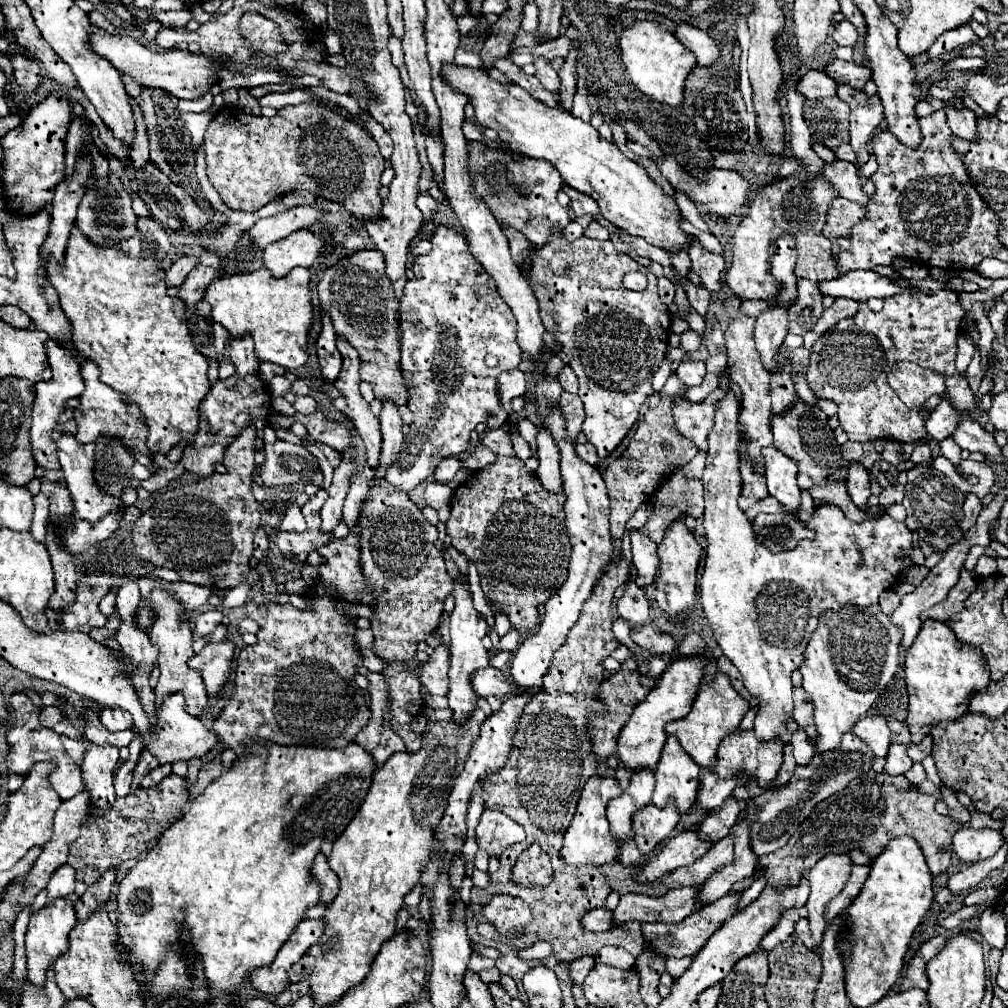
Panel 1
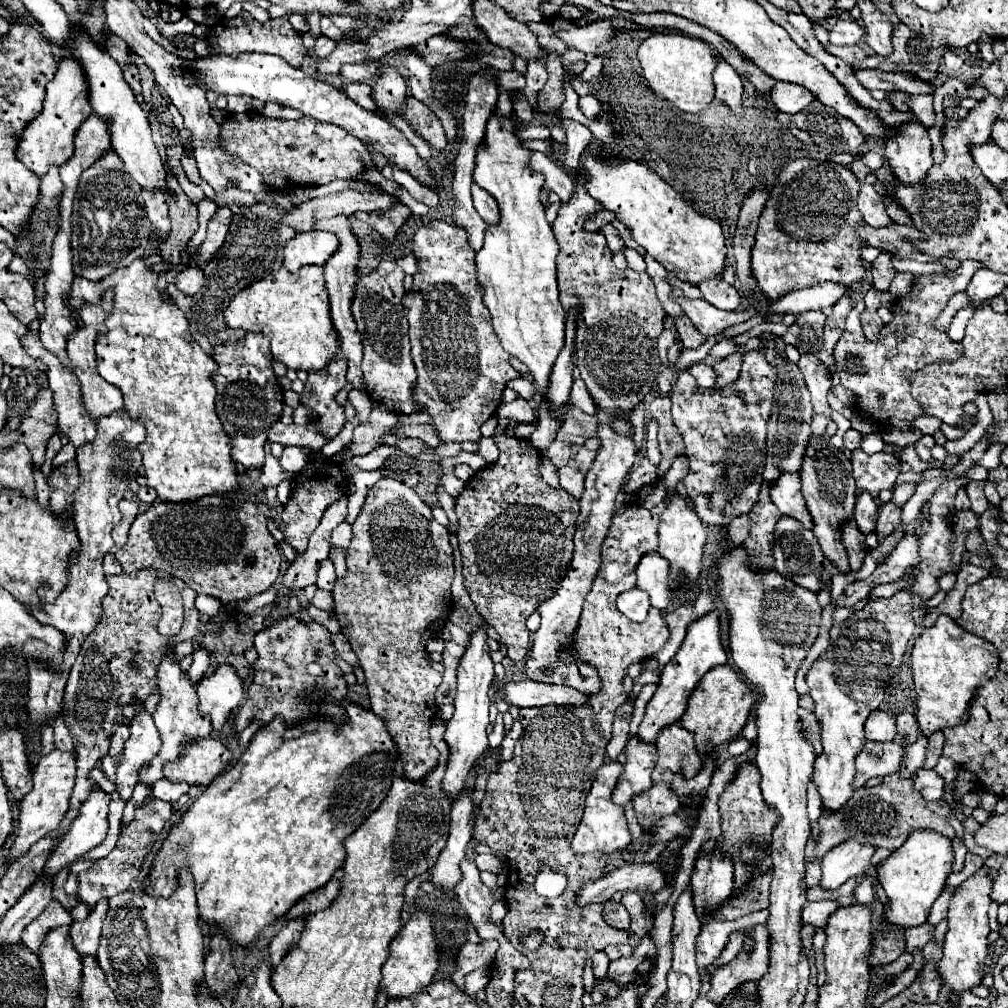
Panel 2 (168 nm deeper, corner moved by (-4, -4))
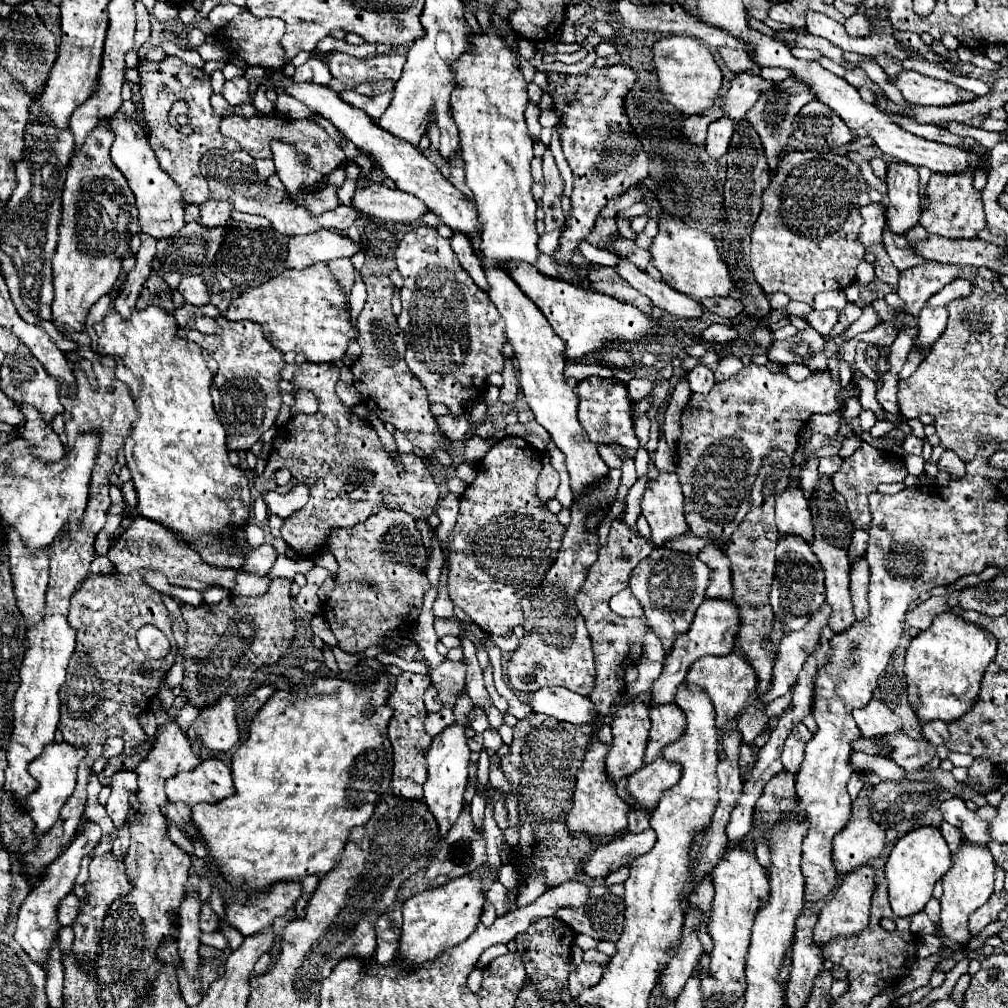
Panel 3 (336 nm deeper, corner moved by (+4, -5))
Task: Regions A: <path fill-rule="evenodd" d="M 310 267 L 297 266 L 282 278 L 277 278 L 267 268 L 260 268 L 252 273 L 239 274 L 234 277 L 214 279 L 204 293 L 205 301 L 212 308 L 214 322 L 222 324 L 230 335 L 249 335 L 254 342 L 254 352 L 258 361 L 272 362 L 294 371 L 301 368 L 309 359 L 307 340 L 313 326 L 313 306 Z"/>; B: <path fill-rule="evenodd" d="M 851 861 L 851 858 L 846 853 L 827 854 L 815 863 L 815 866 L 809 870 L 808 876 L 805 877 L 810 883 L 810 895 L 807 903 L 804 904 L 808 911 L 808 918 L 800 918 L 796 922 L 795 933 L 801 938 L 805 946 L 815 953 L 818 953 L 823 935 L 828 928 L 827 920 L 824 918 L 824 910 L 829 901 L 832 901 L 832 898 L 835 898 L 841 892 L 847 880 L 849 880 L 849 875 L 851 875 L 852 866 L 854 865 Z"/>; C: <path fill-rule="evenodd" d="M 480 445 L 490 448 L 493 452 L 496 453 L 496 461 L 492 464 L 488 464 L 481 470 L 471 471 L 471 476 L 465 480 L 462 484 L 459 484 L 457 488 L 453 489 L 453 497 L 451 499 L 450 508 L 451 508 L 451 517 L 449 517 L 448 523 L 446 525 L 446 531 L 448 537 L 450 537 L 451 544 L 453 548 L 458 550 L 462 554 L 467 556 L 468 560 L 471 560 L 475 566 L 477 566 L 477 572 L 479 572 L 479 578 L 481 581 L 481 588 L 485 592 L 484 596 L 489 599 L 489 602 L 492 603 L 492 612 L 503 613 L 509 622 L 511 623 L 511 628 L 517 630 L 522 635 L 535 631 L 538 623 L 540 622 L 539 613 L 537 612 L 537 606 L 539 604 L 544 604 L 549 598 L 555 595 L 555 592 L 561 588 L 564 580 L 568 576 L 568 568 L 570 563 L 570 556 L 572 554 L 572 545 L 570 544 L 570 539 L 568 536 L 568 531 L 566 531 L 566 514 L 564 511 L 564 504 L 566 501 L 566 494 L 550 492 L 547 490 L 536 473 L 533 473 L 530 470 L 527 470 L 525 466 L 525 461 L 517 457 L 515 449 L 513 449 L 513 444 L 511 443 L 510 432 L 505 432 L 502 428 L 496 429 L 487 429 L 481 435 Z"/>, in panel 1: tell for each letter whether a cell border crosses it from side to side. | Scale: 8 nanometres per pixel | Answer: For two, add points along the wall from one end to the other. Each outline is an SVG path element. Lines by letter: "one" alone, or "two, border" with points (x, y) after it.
A: one
B: two, border (808, 918), (811, 937), (818, 948)
C: one

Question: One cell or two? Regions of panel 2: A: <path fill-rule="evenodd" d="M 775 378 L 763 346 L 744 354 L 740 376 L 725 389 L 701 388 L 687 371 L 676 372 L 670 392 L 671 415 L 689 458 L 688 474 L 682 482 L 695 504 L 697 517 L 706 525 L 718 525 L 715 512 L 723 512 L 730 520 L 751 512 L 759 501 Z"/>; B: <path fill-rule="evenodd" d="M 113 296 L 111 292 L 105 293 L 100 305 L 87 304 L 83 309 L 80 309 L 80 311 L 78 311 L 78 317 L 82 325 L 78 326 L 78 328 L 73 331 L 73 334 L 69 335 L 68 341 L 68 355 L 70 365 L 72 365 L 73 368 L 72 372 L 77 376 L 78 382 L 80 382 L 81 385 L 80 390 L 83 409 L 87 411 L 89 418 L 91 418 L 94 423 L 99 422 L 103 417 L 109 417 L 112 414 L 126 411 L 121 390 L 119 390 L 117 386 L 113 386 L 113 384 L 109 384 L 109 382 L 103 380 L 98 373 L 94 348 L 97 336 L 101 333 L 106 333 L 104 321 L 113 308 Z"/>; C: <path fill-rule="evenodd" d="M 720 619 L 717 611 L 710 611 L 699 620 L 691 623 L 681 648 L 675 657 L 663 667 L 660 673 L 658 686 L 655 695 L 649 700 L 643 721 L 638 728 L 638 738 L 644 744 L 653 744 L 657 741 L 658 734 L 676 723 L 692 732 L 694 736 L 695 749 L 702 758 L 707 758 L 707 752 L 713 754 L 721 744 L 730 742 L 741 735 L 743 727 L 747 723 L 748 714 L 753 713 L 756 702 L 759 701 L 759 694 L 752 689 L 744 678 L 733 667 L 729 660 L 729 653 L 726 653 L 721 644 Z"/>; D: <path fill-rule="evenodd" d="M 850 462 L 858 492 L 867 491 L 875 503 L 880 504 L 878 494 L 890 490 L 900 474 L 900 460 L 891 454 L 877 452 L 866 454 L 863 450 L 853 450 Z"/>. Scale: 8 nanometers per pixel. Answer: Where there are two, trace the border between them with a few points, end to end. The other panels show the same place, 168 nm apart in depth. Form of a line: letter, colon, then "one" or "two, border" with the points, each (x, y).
A: one
B: one
C: two, border (729, 662), (715, 665), (698, 682), (688, 697), (686, 710), (678, 719), (678, 723)
D: one

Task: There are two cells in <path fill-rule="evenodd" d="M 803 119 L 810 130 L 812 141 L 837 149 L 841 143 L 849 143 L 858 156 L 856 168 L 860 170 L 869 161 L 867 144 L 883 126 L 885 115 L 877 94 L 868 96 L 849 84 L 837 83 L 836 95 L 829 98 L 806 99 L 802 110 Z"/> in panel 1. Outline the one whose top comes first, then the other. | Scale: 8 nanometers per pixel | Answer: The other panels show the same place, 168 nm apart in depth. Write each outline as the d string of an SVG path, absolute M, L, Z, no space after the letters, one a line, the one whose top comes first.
M837 83L837 97L850 108L849 144L858 156L856 168L860 170L869 161L867 144L873 135L883 126L885 115L877 94L868 96L862 90L856 90L849 84Z
M837 95L806 99L802 115L815 143L831 149L837 149L841 143L849 143L850 108Z

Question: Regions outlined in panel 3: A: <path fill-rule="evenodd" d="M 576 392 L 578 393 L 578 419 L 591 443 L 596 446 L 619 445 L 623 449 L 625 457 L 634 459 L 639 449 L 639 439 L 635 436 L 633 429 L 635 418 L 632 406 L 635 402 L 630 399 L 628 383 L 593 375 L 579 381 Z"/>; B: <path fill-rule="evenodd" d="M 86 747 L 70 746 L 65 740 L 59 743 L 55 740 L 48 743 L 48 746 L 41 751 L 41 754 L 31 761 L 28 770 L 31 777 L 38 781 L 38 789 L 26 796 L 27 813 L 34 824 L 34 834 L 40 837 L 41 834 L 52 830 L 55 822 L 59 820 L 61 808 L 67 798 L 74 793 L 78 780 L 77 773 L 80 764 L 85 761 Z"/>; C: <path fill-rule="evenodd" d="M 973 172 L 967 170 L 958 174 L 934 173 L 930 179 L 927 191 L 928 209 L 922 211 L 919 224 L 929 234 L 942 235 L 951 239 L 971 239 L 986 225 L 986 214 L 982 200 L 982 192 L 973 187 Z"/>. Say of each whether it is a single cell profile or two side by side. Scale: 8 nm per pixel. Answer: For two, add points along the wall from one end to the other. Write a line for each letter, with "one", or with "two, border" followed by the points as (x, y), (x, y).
A: one
B: one
C: one

